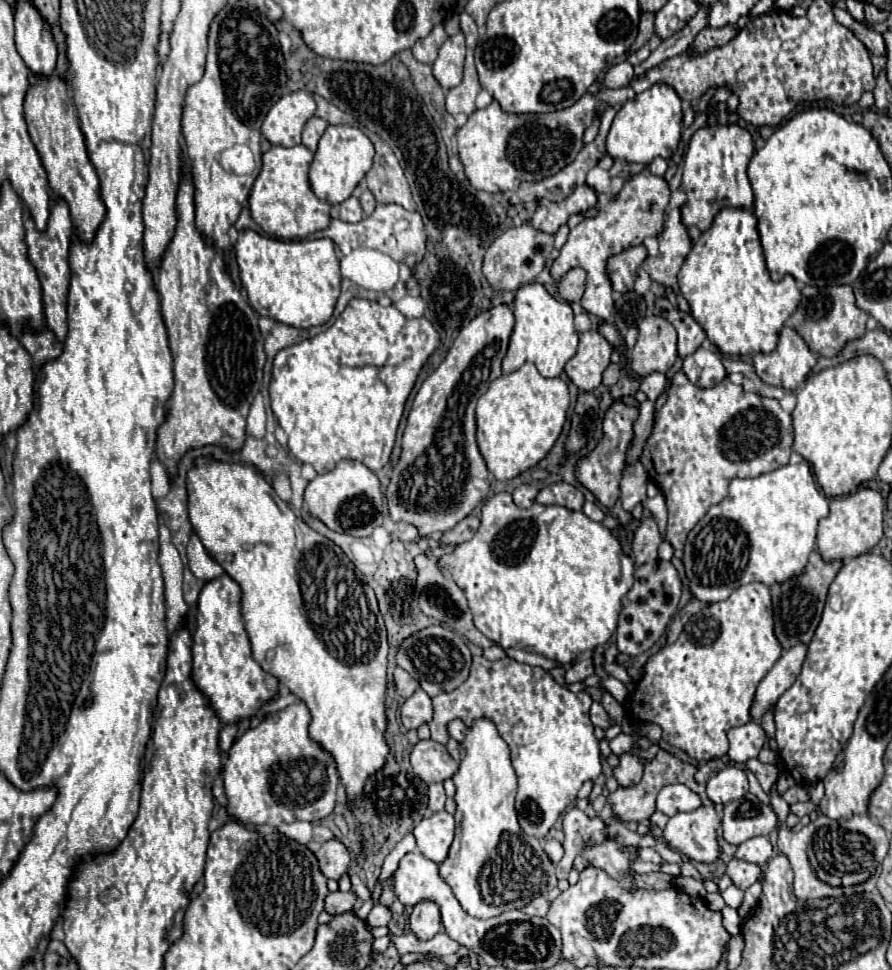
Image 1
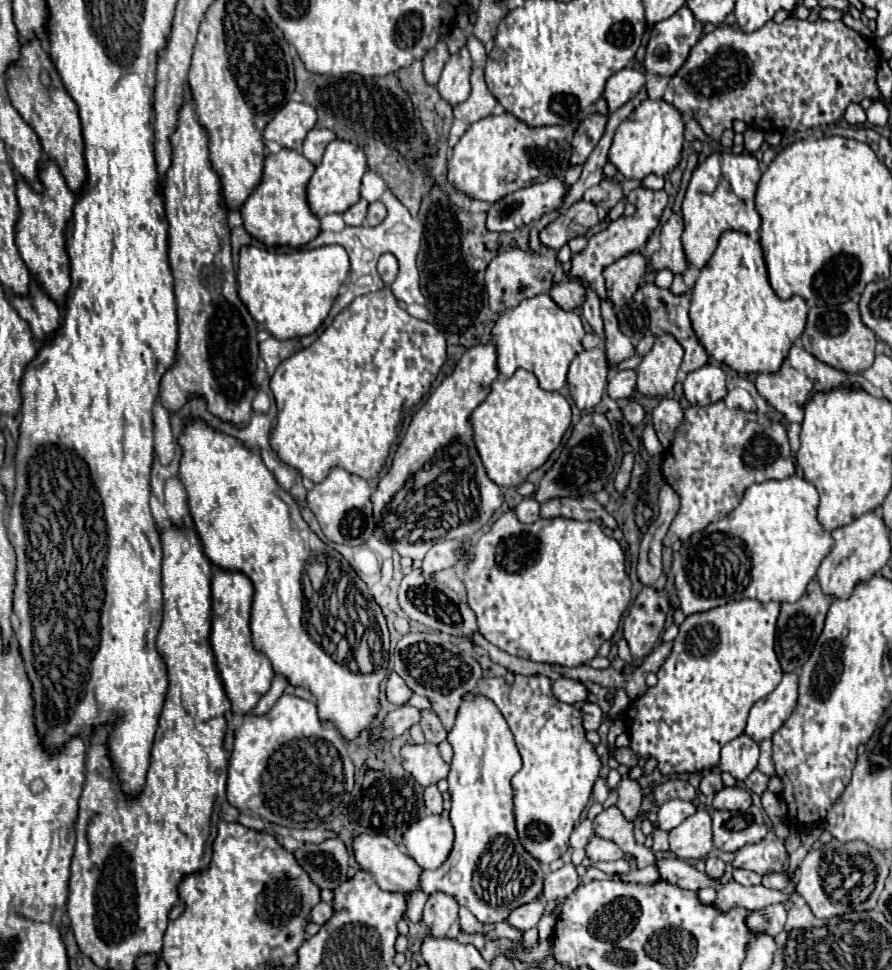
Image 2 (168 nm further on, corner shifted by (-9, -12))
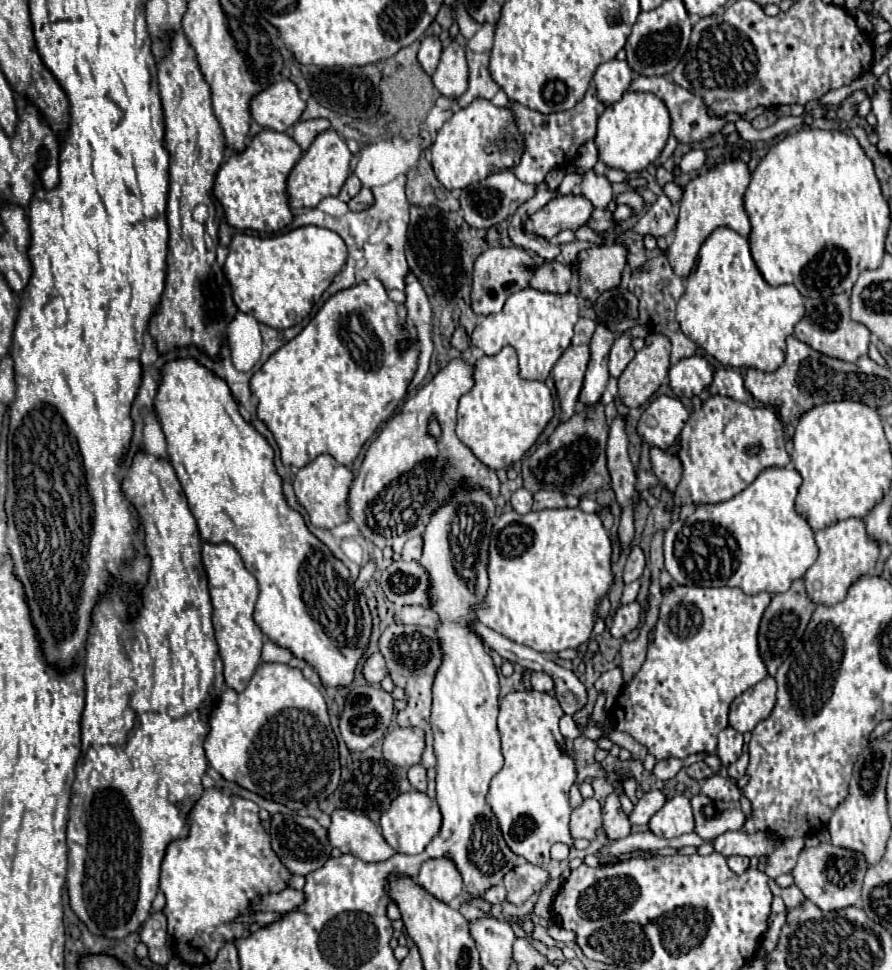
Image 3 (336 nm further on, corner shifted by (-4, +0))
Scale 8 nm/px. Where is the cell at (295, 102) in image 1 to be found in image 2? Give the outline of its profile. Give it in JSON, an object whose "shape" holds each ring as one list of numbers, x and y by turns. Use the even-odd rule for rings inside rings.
{"shape":[[288,102,264,130,264,140,274,140,282,148,300,150,306,134,316,126,316,110,304,102]]}

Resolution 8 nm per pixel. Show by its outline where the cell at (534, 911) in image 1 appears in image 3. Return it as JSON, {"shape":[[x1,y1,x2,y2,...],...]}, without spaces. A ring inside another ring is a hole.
{"shape":[[495,884,495,886,491,886,491,888,483,894,483,898,485,898,487,902,491,902,491,904,505,902,505,888,503,888,503,884]]}

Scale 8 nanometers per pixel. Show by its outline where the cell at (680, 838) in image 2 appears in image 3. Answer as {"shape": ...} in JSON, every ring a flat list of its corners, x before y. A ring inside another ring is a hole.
{"shape":[[675,794,649,820,649,830,659,838,677,838,693,832,693,810,689,798]]}

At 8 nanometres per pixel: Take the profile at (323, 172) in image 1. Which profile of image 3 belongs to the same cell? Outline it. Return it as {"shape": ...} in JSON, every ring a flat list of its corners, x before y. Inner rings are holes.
{"shape":[[333,128,321,132,313,140,309,150,301,154,299,162,293,166,293,170,287,176,287,198,289,198,291,210,297,212,303,206,315,208,323,198,337,196,349,176,349,162,351,162,351,152,345,140]]}

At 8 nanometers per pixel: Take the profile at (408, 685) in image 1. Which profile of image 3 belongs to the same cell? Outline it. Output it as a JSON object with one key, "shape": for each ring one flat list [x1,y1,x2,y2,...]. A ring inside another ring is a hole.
{"shape":[[375,652,375,654,371,654,367,660,365,660,365,664,363,664,363,676,365,676,365,680,369,682,369,684,379,684,389,672,387,672,387,664,385,664,385,660,383,660,383,656,379,654,379,652]]}

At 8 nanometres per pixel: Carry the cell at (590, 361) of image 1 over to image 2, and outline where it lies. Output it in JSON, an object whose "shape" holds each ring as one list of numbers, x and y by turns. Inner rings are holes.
{"shape":[[602,348,580,352,568,370,570,394,580,410,592,410,600,400,608,384,610,364]]}

